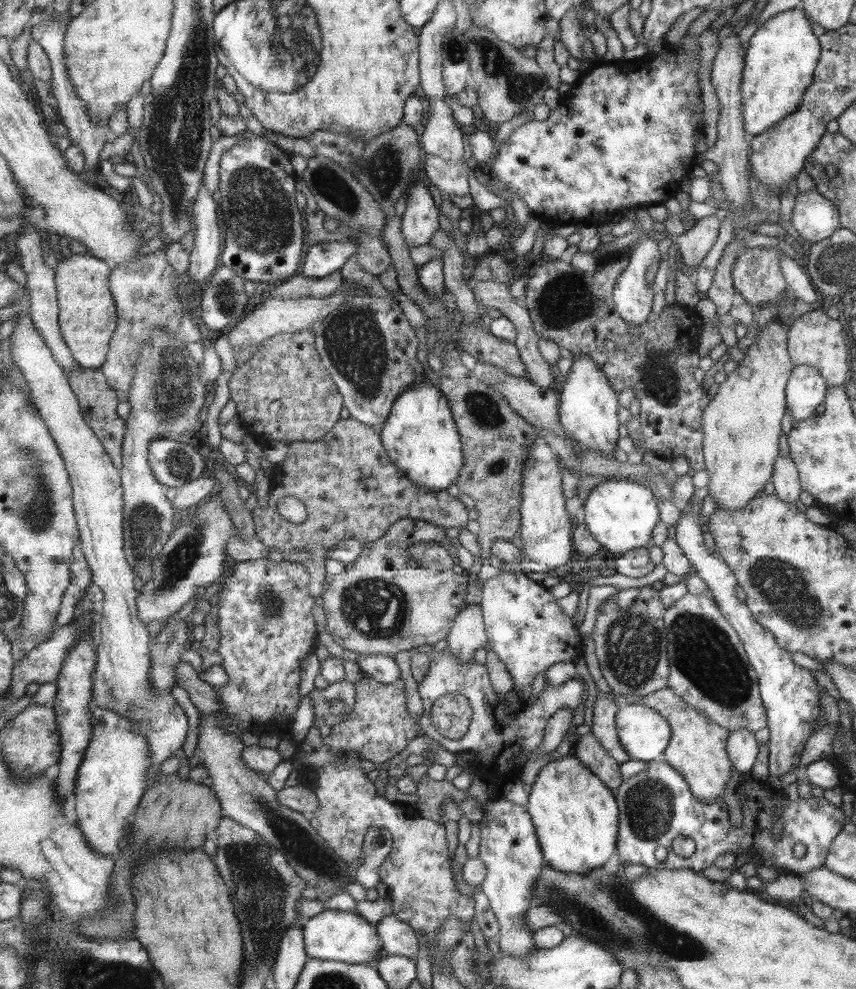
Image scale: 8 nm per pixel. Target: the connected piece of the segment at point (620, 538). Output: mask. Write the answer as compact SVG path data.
M605 480L590 489L583 503L583 521L591 536L610 556L647 546L651 528L657 522L657 506L650 489L644 485L623 480Z

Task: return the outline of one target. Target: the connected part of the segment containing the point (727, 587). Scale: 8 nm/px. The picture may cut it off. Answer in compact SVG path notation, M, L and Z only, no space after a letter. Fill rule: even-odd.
M695 489L691 498L691 508L680 512L679 521L675 526L675 542L688 560L692 572L706 584L708 592L713 596L720 612L742 641L744 652L749 664L756 672L758 691L765 707L768 728L768 774L781 776L789 770L799 766L799 754L804 747L805 739L812 732L812 722L818 715L818 696L823 692L815 682L811 670L799 667L791 661L791 654L787 653L777 641L771 631L763 628L753 617L747 604L742 604L735 597L737 580L731 568L725 561L717 561L707 551L703 543L703 536L698 524L698 503L703 502L707 494L706 489Z

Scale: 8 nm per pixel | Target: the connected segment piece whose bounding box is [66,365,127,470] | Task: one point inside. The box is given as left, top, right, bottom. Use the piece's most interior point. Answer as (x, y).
(98, 401)

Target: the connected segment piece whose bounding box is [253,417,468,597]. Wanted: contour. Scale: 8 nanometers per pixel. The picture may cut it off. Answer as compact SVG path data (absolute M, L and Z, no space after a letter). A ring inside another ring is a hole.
M349 417L341 419L335 429L321 441L300 441L292 443L287 458L274 466L275 471L270 478L270 499L266 508L254 510L256 534L270 547L283 554L285 560L302 562L312 576L310 582L311 596L322 597L326 591L323 586L330 580L327 574L327 556L342 540L357 538L363 544L377 540L393 523L402 519L418 519L435 526L445 528L465 527L467 510L459 499L452 498L445 489L427 493L407 478L392 463L383 448L380 434L373 427L361 424L357 419ZM288 496L299 499L306 507L308 518L299 524L285 521L277 512L277 502Z

